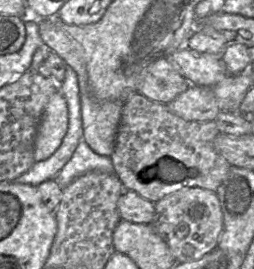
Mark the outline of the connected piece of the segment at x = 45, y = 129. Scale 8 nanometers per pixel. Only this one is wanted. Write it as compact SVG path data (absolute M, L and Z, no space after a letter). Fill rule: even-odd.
M57 90L42 113L34 140L34 161L48 159L61 145L68 128L67 103Z

